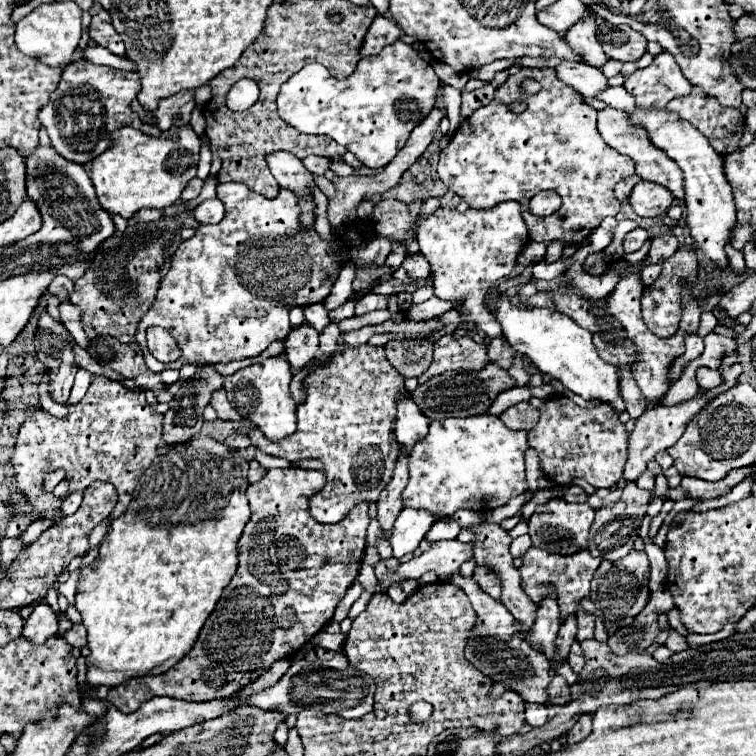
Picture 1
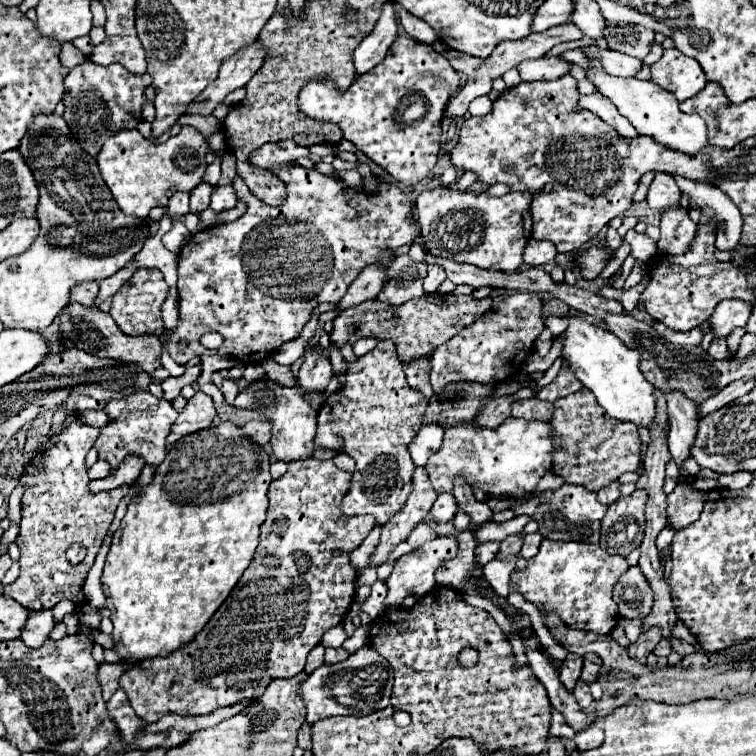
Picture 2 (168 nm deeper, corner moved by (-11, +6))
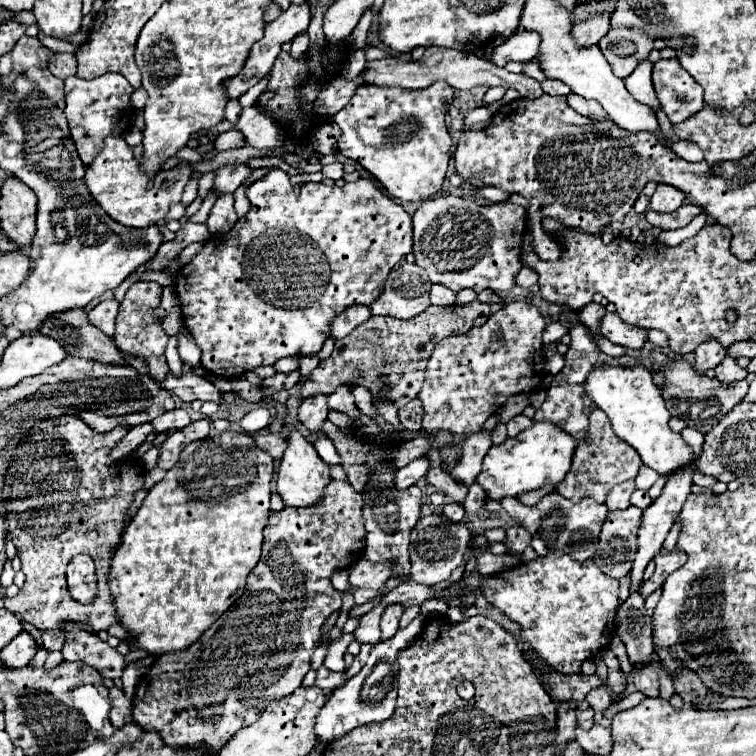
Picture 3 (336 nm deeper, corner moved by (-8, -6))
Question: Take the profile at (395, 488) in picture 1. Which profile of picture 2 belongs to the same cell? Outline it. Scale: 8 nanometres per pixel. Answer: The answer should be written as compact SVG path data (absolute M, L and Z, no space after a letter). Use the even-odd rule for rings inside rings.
M416 468L412 496L408 496L408 504L400 512L396 512L396 516L388 524L384 524L380 542L374 550L374 554L370 556L368 566L378 568L388 560L390 552L410 536L410 532L416 528L418 522L422 522L426 518L436 496L438 494L434 492L434 488L428 480L426 468Z

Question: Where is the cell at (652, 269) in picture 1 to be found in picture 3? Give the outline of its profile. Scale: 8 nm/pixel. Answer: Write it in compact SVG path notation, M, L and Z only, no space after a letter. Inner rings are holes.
M589 302L587 308L579 310L577 316L579 316L579 322L583 322L585 326L589 326L597 336L599 336L599 322L605 314L605 306L603 304L597 304L597 302Z

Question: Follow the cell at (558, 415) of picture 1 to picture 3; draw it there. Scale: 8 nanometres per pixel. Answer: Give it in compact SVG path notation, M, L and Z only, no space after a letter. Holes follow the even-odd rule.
M593 410L589 414L589 432L585 440L577 442L575 454L573 454L573 464L569 474L565 476L565 480L561 480L561 484L555 486L555 492L577 502L583 498L593 498L597 502L605 502L607 492L621 482L627 480L635 480L637 470L641 466L641 458L637 456L637 452L625 444L623 440L617 440L617 436L611 430L609 418L605 416L605 412L601 410Z

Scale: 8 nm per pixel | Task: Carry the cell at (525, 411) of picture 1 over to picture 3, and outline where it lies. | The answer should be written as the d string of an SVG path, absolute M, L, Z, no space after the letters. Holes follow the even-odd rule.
M519 414L519 416L515 416L515 418L511 418L511 420L507 422L507 436L513 438L513 436L517 436L519 432L523 432L525 428L531 428L531 426L533 426L533 420L527 418L527 416L523 416L523 414Z

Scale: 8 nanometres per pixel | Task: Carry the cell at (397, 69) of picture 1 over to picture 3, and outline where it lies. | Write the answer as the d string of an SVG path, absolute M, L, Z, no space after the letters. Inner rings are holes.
M445 82L431 84L423 90L385 88L373 84L359 86L351 102L333 116L333 122L341 128L339 154L369 170L393 198L413 202L435 196L441 190L451 158L453 142L445 126L445 116L455 98L453 94L455 90ZM407 120L417 126L405 140L397 140L393 126Z

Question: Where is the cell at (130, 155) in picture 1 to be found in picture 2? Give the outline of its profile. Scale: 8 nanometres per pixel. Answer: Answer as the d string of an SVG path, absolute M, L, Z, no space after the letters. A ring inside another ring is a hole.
M184 126L178 136L172 136L164 144L152 144L138 130L120 130L104 144L96 162L120 210L146 218L152 208L164 208L174 192L190 192L202 182L206 172L206 148L208 144L202 134L192 126Z

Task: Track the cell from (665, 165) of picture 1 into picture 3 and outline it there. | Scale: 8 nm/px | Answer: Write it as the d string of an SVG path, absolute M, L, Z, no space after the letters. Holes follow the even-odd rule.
M569 94L569 96L567 96L567 102L569 102L569 106L571 106L575 112L579 112L581 116L587 116L587 118L599 120L599 122L609 120L609 114L607 114L607 112L601 108L601 104L597 104L595 100L587 100L587 98L581 98L581 96L577 96L577 94Z

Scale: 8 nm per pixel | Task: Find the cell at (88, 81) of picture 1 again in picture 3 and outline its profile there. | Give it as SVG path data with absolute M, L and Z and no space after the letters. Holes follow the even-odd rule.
M117 72L103 74L93 80L83 80L77 76L69 76L65 80L65 116L69 122L71 138L85 166L91 164L93 158L101 152L107 136L123 136L131 128L131 120L133 120L131 118L133 106L129 102L131 94L133 88L127 84L125 76Z

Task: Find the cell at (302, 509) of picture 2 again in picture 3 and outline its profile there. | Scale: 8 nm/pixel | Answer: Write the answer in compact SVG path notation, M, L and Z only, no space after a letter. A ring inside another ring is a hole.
M331 480L325 486L325 498L321 498L321 504L313 504L313 508L283 508L279 512L269 512L269 520L267 526L263 530L265 534L265 542L263 542L263 554L261 560L257 562L257 566L251 570L249 578L247 578L247 588L243 592L243 596L219 618L211 624L211 628L187 650L181 652L169 652L159 656L151 668L147 668L147 672L141 676L137 690L135 690L135 698L133 698L133 720L147 732L159 732L159 736L165 740L167 746L171 748L189 748L189 746L197 746L197 744L205 744L211 748L211 752L219 752L219 748L235 734L239 732L243 726L249 726L253 722L257 722L259 714L267 708L267 704L271 700L279 700L287 694L291 694L295 688L301 686L303 676L309 672L311 664L311 654L317 646L321 646L321 638L323 638L323 624L327 622L327 618L335 612L341 610L341 592L337 592L331 584L331 574L335 570L345 570L351 568L359 558L363 558L363 550L365 550L365 528L363 528L363 518L361 518L361 508L363 508L363 498L361 494L343 480Z

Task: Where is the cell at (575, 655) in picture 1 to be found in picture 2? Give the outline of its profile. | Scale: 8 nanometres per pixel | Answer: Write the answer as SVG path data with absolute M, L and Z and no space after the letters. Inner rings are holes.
M584 654L584 668L582 668L582 680L584 682L596 682L598 676L600 676L600 666L602 666L602 660L600 656L596 654Z

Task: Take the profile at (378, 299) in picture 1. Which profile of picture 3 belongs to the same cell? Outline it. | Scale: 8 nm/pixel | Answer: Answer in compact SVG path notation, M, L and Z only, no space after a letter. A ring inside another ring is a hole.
M401 262L389 274L381 296L371 304L371 312L401 320L413 318L431 304L429 290L429 276L425 276L425 272L417 264Z

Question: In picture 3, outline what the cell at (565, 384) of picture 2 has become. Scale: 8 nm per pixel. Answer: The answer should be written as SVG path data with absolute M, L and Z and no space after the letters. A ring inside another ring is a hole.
M575 324L571 328L571 346L569 346L569 352L565 354L565 366L563 370L553 378L549 390L547 390L547 398L545 402L541 404L541 408L535 412L533 420L535 422L541 422L541 420L551 420L551 424L557 424L561 430L569 432L573 438L581 440L587 436L587 416L589 412L595 408L595 404L587 398L585 390L583 390L583 382L585 382L585 374L593 368L593 362L599 362L599 364L619 364L619 366L633 366L633 364L639 364L639 360L631 358L631 356L621 356L621 358L611 358L603 352L597 350L597 346L591 342L589 338L589 332L583 324Z

